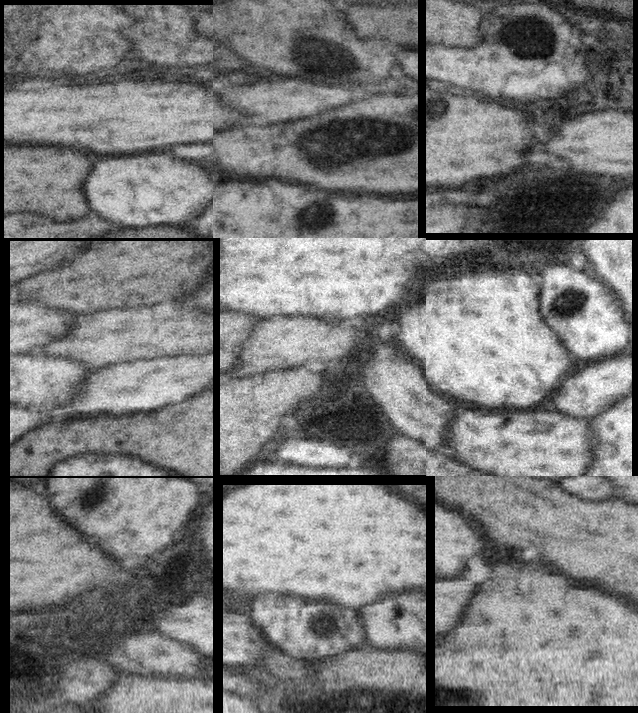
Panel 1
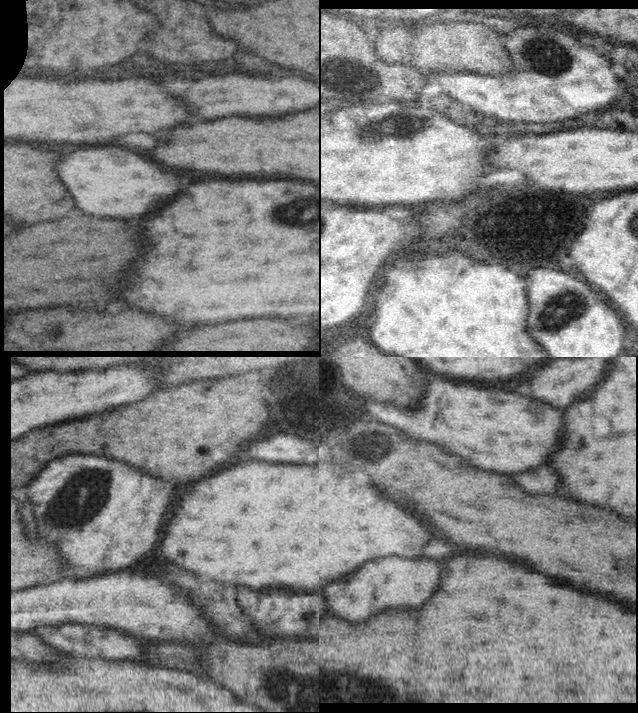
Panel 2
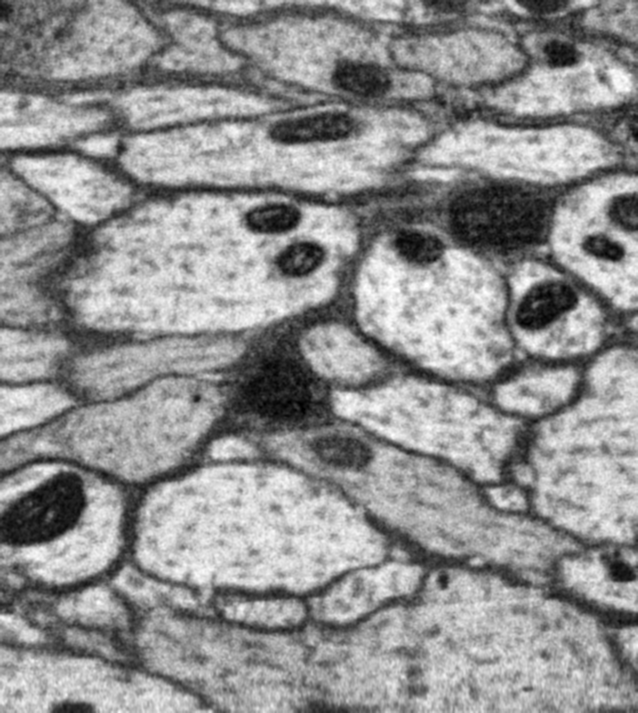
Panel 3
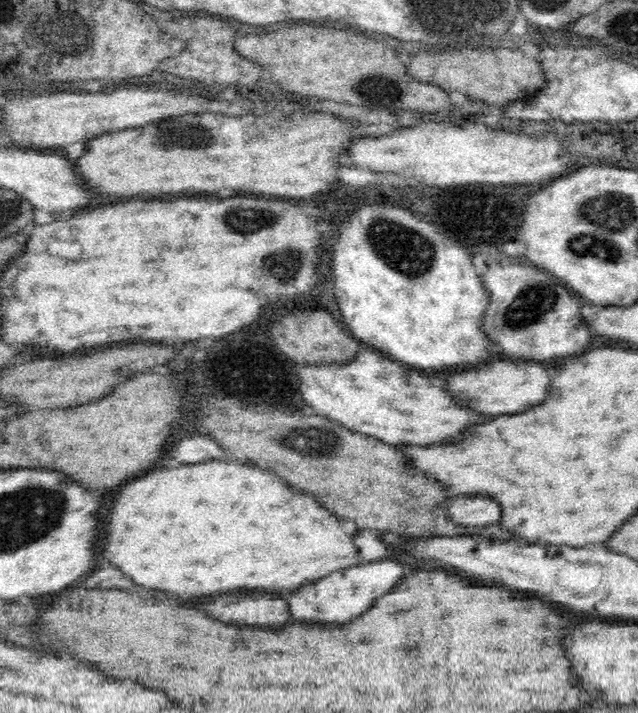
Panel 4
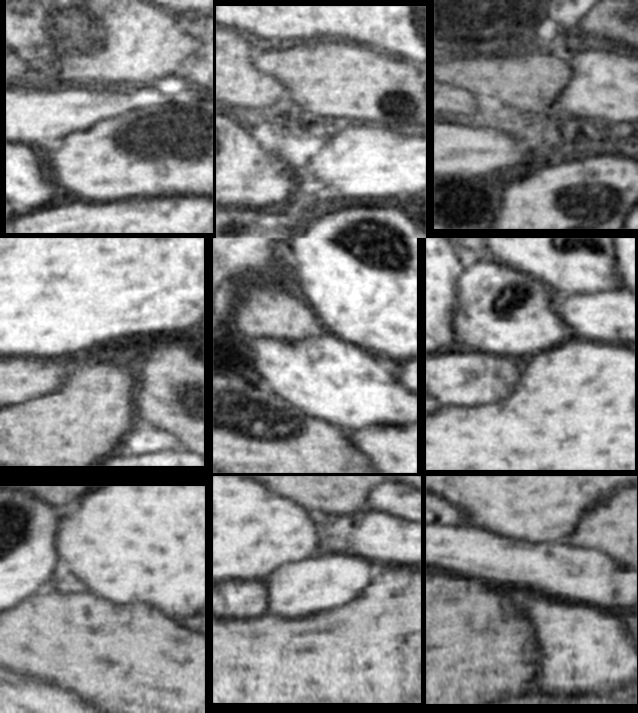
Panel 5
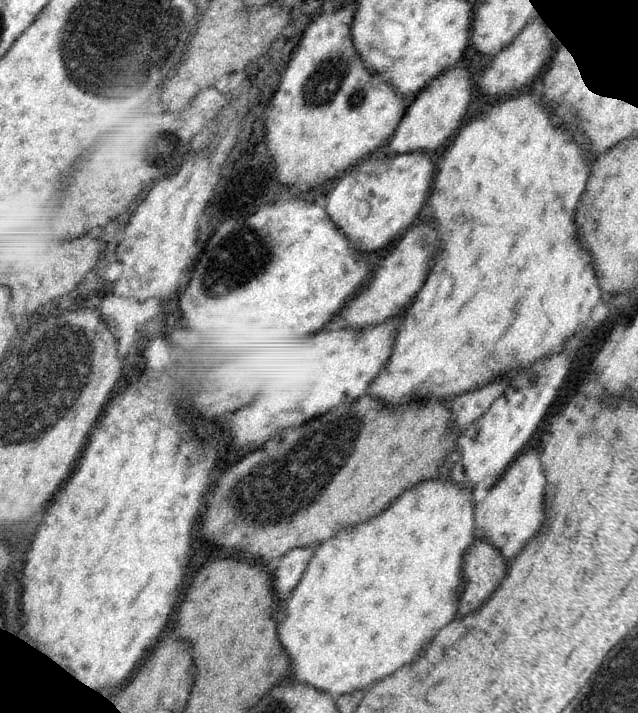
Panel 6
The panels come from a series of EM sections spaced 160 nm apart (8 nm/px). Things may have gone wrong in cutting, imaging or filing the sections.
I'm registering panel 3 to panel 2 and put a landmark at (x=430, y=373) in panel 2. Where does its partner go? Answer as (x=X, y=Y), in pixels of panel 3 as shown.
(x=433, y=384)

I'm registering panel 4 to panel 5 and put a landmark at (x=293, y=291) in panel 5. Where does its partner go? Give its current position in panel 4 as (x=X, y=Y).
(x=301, y=294)

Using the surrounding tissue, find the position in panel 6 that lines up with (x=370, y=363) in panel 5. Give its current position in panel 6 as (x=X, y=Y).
(x=359, y=312)

